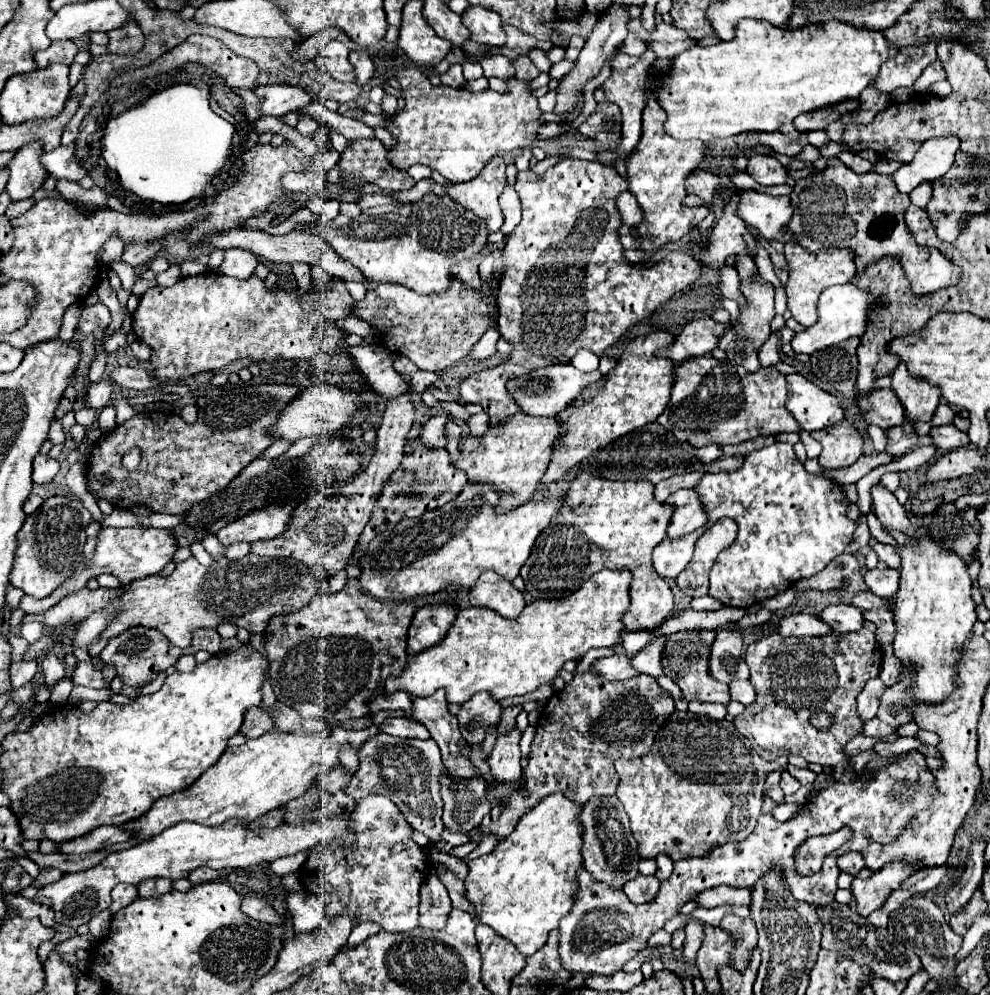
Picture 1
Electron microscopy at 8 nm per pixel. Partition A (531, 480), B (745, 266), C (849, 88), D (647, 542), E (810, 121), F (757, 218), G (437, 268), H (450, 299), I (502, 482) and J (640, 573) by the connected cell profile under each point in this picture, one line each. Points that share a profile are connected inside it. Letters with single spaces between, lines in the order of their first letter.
A I
B
C
D J
E
F
G
H

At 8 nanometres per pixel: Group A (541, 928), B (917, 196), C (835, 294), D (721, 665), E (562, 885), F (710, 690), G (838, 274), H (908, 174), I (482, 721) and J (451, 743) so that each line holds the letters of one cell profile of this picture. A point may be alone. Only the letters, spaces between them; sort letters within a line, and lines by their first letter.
A E
B
C
D
F
G
H
I
J

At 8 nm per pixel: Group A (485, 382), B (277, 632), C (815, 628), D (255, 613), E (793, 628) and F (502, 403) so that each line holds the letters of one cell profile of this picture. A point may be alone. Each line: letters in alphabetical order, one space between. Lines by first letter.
A F
B
C E
D

